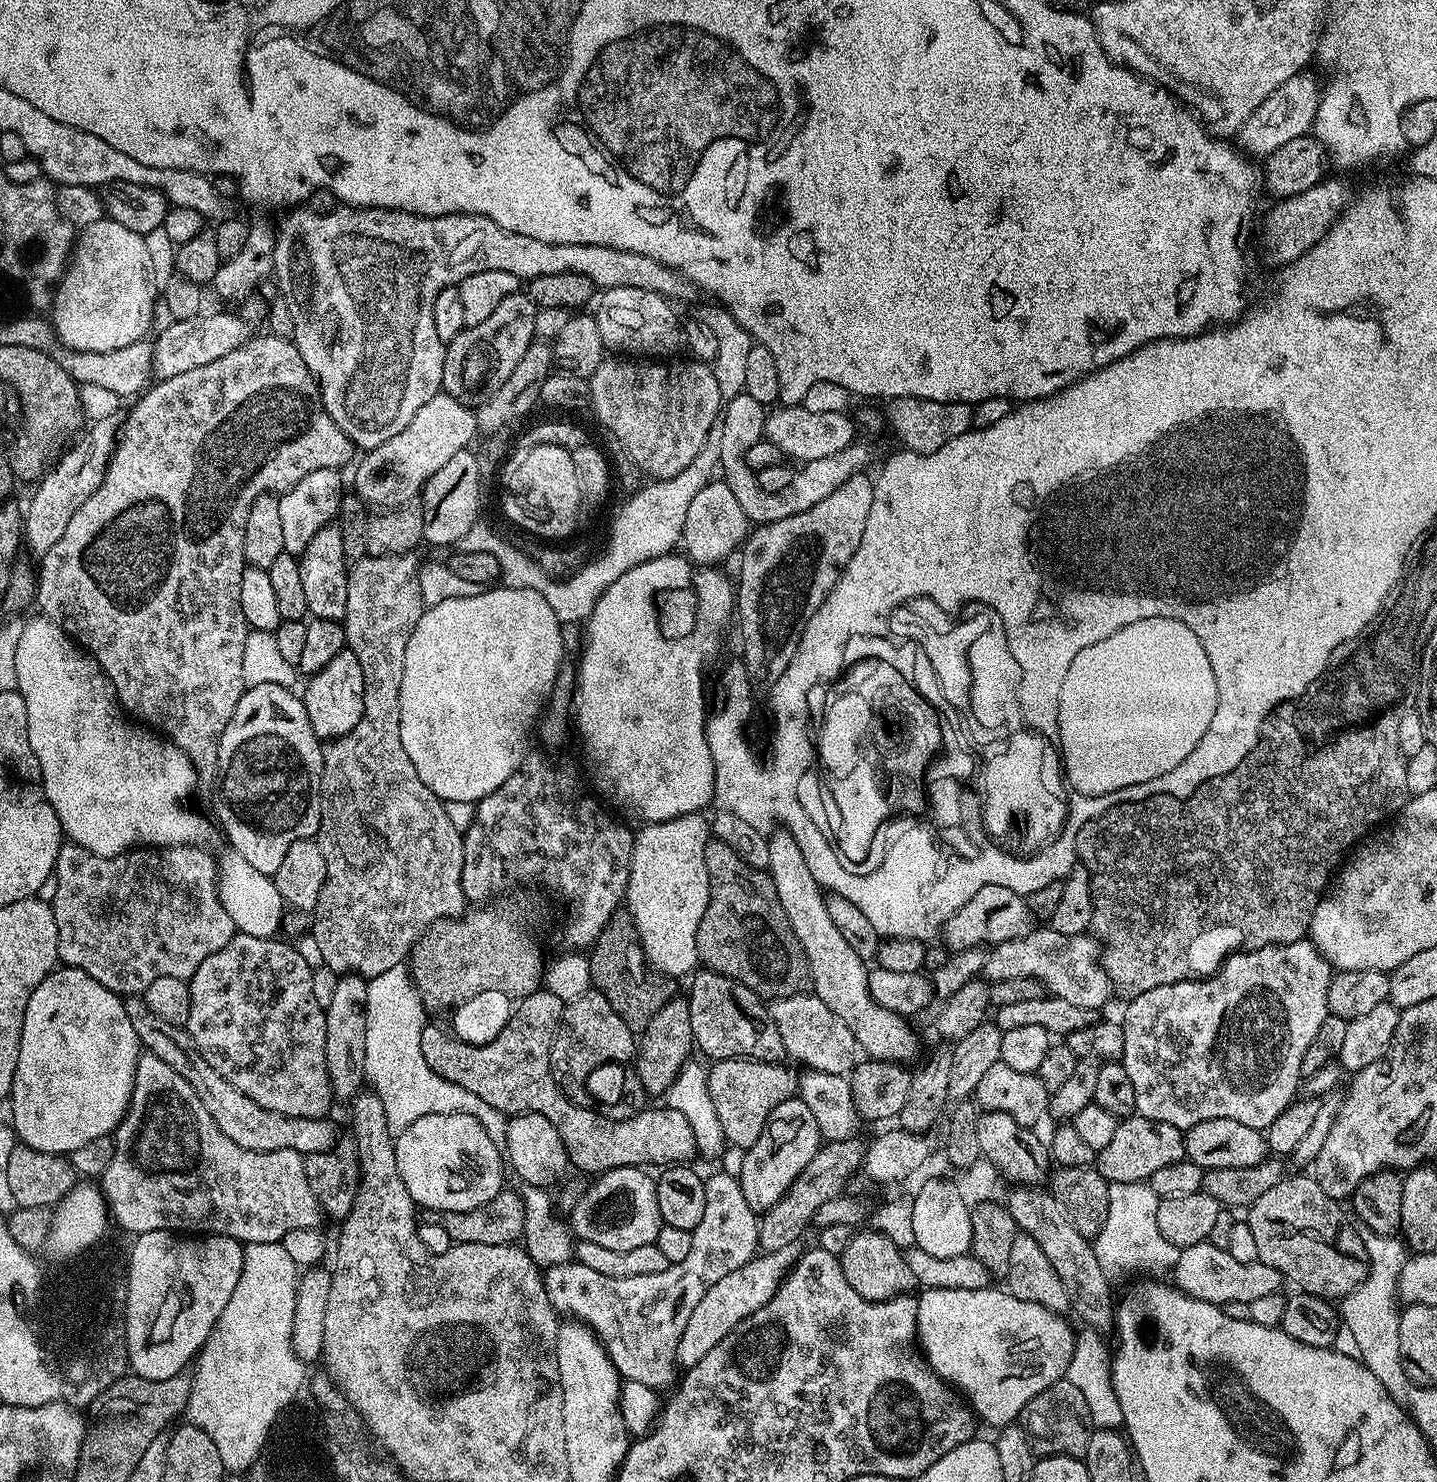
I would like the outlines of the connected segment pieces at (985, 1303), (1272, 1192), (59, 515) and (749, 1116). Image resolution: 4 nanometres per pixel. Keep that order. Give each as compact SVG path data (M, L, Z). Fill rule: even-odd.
M995 1286L979 1288L978 1290L926 1288L919 1293L916 1302L916 1334L918 1344L924 1347L925 1357L923 1356L923 1359L926 1361L927 1367L931 1368L945 1384L955 1388L957 1393L967 1401L973 1413L975 1413L983 1423L985 1420L986 1423L993 1424L993 1429L996 1430L1006 1427L1007 1424L1017 1423L1017 1421L1021 1419L1024 1407L1027 1406L1035 1396L1042 1394L1042 1390L1046 1390L1052 1384L1057 1384L1059 1380L1065 1379L1065 1372L1070 1364L1071 1354L1074 1352L1076 1338L1074 1328L1071 1328L1071 1326L1064 1321L1065 1317L1063 1315L1046 1310L1034 1302L1022 1302L1018 1298L1014 1298L1011 1292L1005 1290L1003 1287L1000 1288L995 1288Z
M1285 1175L1278 1182L1254 1202L1246 1212L1246 1223L1254 1233L1254 1242L1258 1245L1258 1260L1284 1275L1285 1281L1301 1292L1309 1292L1311 1296L1321 1296L1329 1302L1340 1302L1351 1294L1367 1276L1368 1261L1365 1259L1364 1241L1361 1233L1356 1233L1348 1225L1344 1217L1341 1201L1332 1200L1318 1186L1315 1175L1292 1176Z
M119 415L110 418L102 418L91 425L92 429L65 454L51 465L49 471L45 472L42 479L35 485L36 493L28 500L28 508L23 513L24 518L24 539L23 543L36 558L43 558L62 538L62 530L70 523L70 518L94 494L104 481L104 476L108 472L108 463L112 461L112 451L116 449L118 443L118 433L122 428L122 420Z
M718 1060L708 1068L708 1089L710 1102L714 1102L714 1114L722 1122L722 1134L729 1145L746 1150L758 1142L758 1134L766 1126L774 1106L793 1099L798 1092L798 1072L795 1067L787 1068L787 1063L767 1064L761 1060Z

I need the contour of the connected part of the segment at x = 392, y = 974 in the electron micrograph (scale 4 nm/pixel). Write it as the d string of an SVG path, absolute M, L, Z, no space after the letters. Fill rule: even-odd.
M404 965L390 967L383 974L378 974L368 980L366 994L366 1058L364 1059L365 1079L371 1089L376 1092L385 1109L386 1124L393 1136L399 1135L402 1130L418 1118L426 1114L470 1114L481 1122L491 1142L501 1151L506 1146L506 1130L509 1117L504 1112L497 1110L483 1101L476 1094L458 1086L457 1083L446 1081L441 1075L434 1074L426 1058L422 1055L421 1032L428 1022L424 1004L421 1002L415 984L412 983L411 971Z

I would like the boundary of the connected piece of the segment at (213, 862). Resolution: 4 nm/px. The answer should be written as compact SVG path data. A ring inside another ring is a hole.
M71 842L61 844L54 873L58 878L58 890L50 901L54 922L58 926L59 963L69 968L80 968L86 974L90 974L90 978L94 978L94 982L102 982L102 986L106 986L106 990L115 992L121 998L140 996L146 990L146 986L150 986L150 982L154 982L154 978L188 980L192 977L198 970L198 966L202 966L202 962L206 962L206 958L210 958L210 954L218 954L218 950L222 950L222 946L226 946L226 942L230 942L230 938L237 933L234 922L230 922L230 914L226 914L220 901L217 857L215 855L212 857L207 852L208 850L207 847L194 844L174 844L170 846L170 854L166 854L166 858L164 858L168 862L162 862L162 858L152 856L152 846L124 852L120 856L99 856Z

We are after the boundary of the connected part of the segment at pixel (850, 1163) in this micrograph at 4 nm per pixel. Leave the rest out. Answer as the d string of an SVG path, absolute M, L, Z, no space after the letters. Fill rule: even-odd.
M860 1138L827 1141L818 1154L810 1158L810 1166L806 1166L806 1170L794 1178L786 1194L759 1217L759 1247L764 1252L773 1252L782 1250L782 1246L797 1243L801 1239L799 1236L810 1228L814 1214L818 1214L818 1206L823 1206L829 1198L841 1195L847 1189L844 1187L848 1184L848 1178L854 1172L861 1171L865 1147L865 1141L860 1141Z

